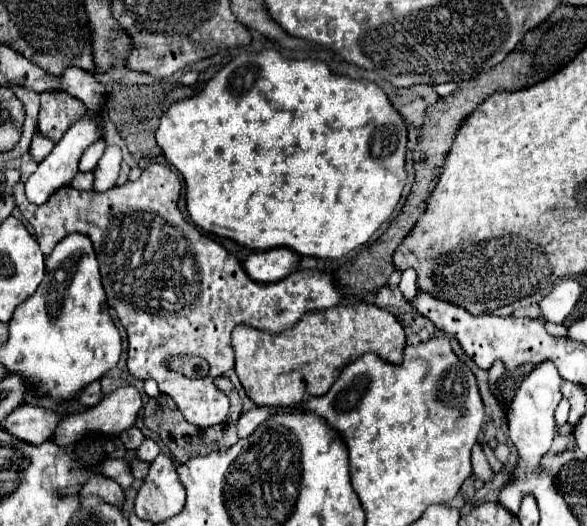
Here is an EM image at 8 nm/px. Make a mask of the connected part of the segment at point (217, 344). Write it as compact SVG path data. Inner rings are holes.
M148 165L138 181L126 181L104 193L96 191L76 191L72 187L62 187L50 195L50 199L36 207L30 205L24 195L24 185L18 183L16 205L22 217L30 223L36 233L36 241L44 255L50 255L58 241L70 233L84 233L90 237L96 257L100 263L102 287L106 291L106 301L116 309L120 323L128 333L128 369L136 379L154 379L160 387L160 393L170 395L178 409L184 413L186 421L196 427L212 427L224 423L228 415L228 397L216 389L214 379L224 375L234 367L234 353L230 345L230 333L236 325L250 325L268 333L282 333L288 327L296 325L302 313L320 311L334 307L344 301L344 293L334 285L332 275L316 269L300 269L288 275L280 283L258 285L248 281L246 271L222 245L202 235L192 223L184 219L178 211L176 201L180 197L180 177L164 165ZM168 355L198 355L204 357L210 365L208 375L202 379L188 379L182 373L170 371L164 365Z

